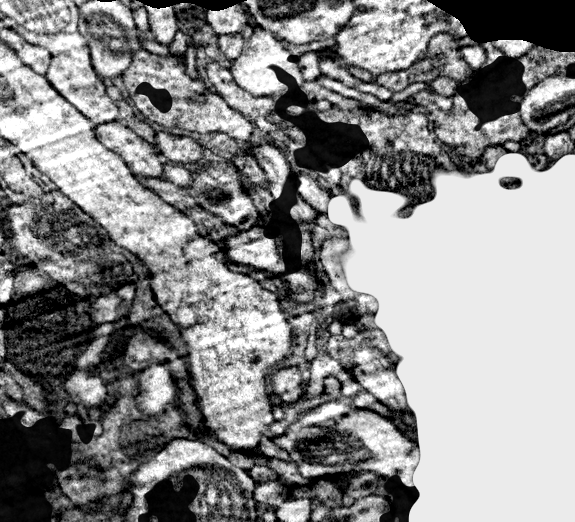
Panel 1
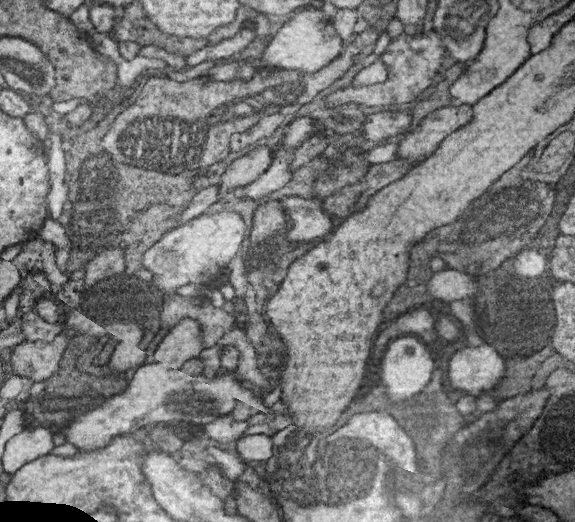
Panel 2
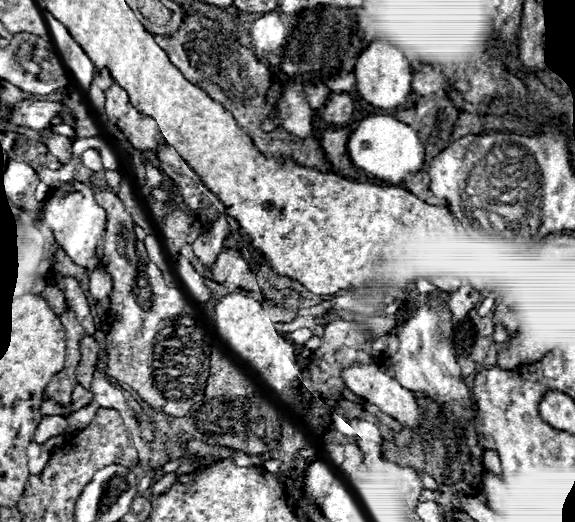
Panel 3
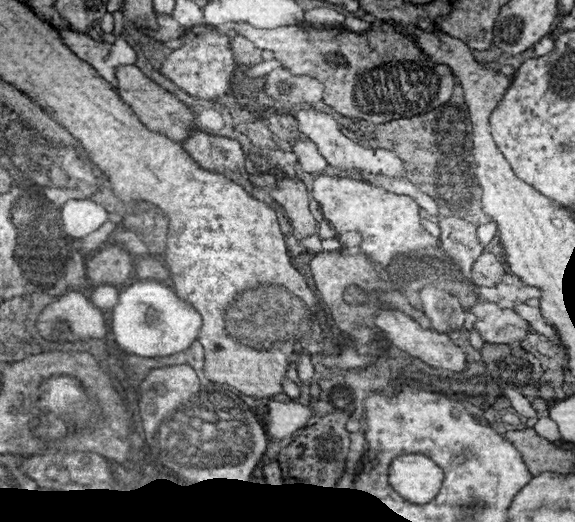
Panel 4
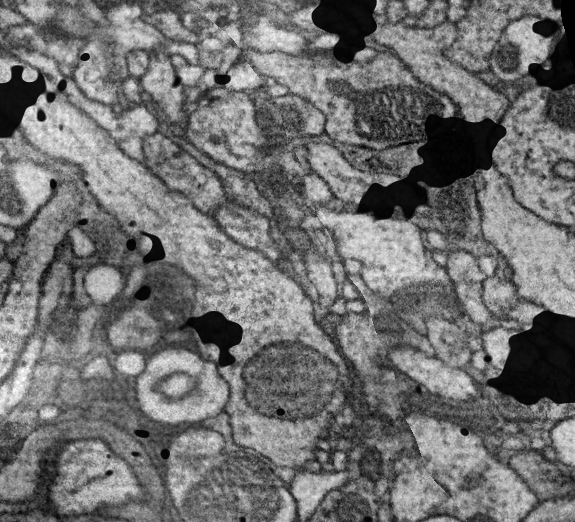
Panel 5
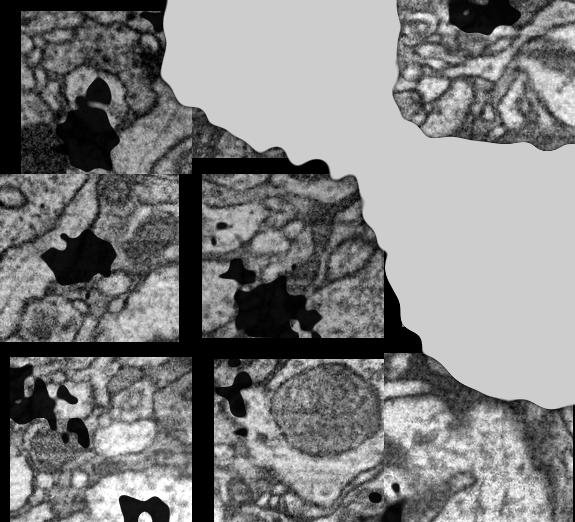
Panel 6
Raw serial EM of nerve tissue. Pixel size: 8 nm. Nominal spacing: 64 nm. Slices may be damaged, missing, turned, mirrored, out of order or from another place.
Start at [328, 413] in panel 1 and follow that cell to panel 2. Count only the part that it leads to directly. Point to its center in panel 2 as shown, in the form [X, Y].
[160, 392]

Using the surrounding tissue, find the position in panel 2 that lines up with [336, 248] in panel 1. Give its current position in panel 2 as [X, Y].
[231, 217]

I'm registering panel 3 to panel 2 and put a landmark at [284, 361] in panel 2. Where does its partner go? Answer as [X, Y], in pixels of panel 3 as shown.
[379, 271]

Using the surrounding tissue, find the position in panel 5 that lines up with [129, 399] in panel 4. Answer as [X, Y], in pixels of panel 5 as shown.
[154, 465]

